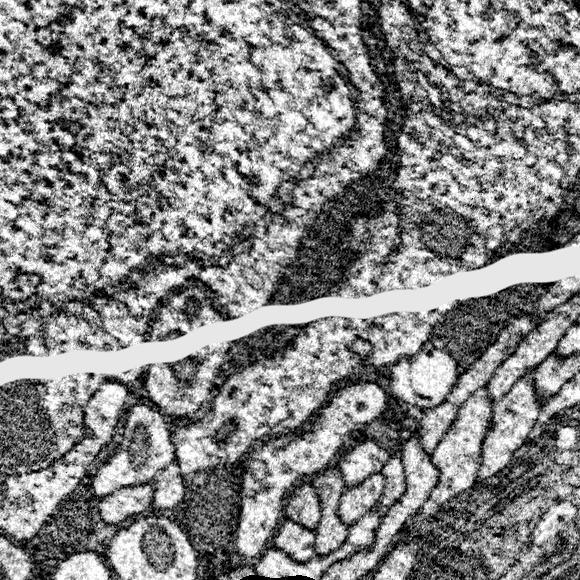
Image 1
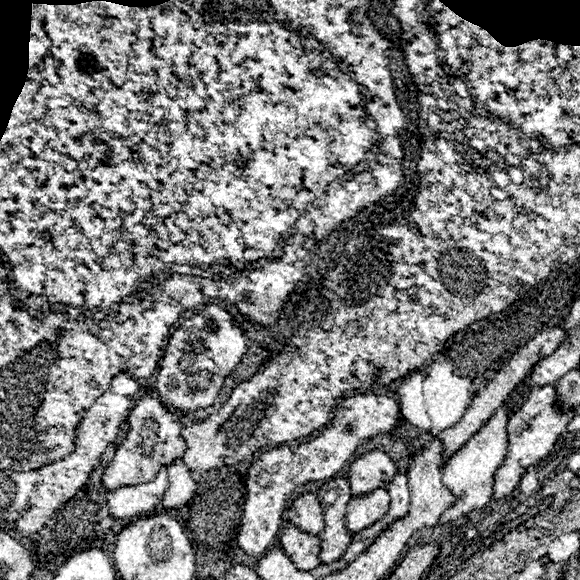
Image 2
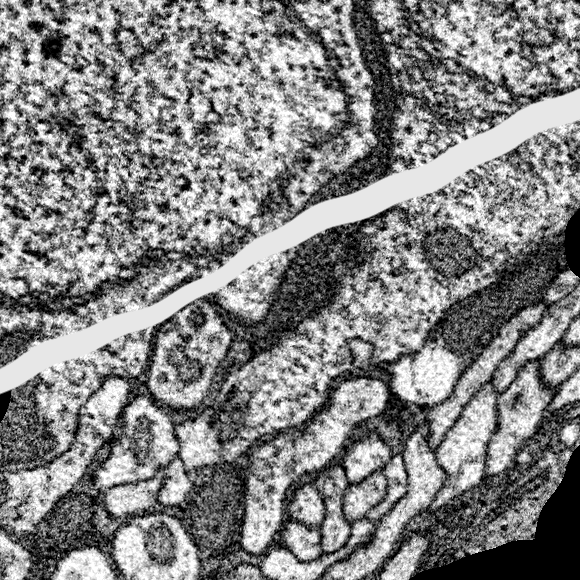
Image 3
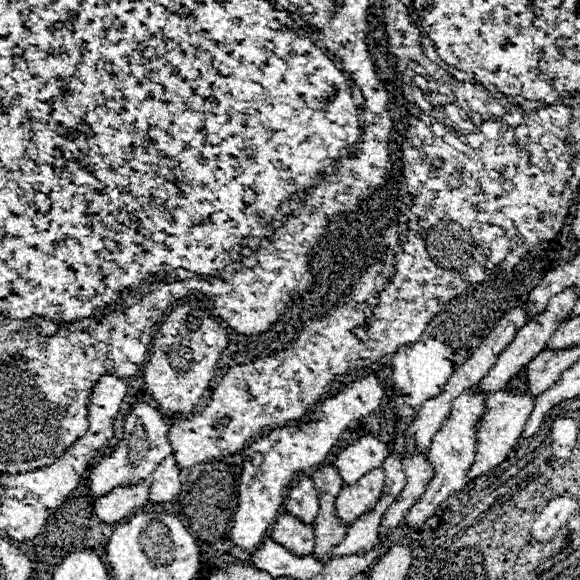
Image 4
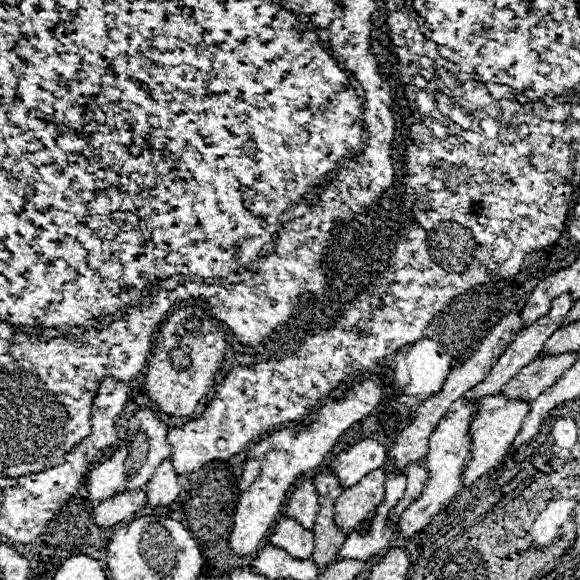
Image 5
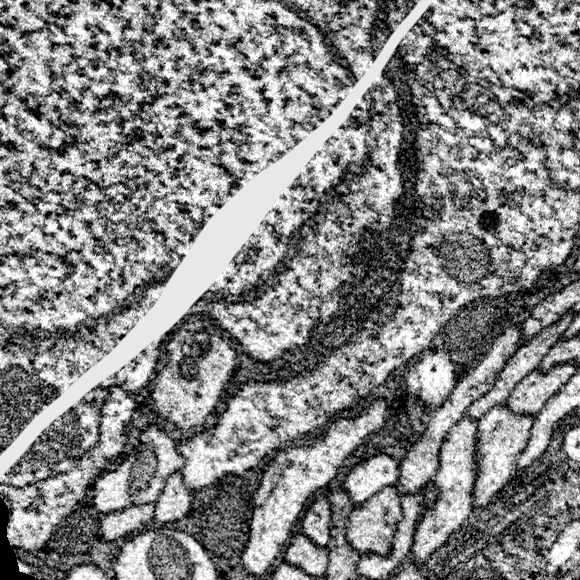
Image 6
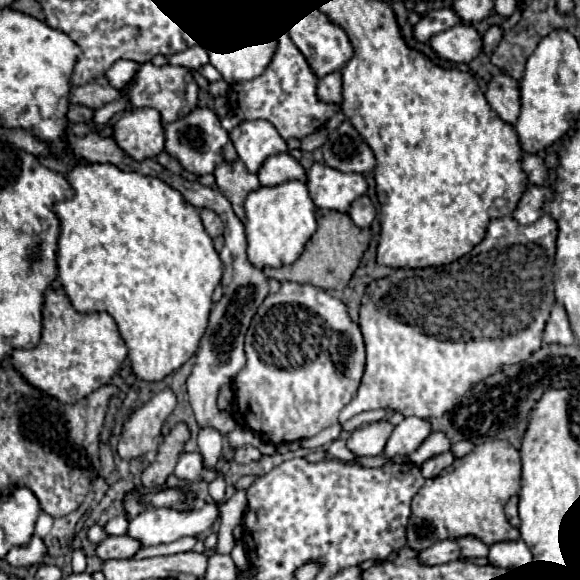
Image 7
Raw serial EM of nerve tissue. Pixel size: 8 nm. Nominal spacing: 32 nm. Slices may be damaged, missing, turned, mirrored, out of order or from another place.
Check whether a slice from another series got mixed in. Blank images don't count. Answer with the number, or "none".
7

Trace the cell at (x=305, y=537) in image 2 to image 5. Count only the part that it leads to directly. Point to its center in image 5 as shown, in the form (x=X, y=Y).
(x=288, y=534)

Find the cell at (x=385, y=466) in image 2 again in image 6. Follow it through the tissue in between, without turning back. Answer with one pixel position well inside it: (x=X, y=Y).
(x=364, y=480)

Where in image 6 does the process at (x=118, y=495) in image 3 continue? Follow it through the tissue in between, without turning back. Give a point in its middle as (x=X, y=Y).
(x=118, y=524)

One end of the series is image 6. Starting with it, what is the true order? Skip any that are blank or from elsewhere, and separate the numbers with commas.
6, 5, 4, 1, 3, 2

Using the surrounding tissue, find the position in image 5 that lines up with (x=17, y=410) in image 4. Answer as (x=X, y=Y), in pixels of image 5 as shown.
(x=17, y=410)

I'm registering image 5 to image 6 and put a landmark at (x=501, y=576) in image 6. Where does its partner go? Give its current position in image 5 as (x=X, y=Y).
(x=483, y=559)

